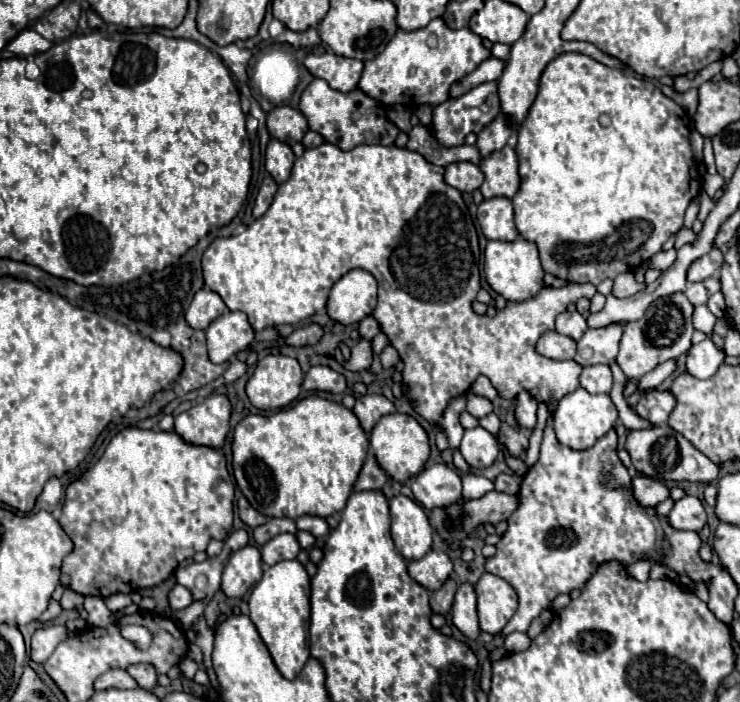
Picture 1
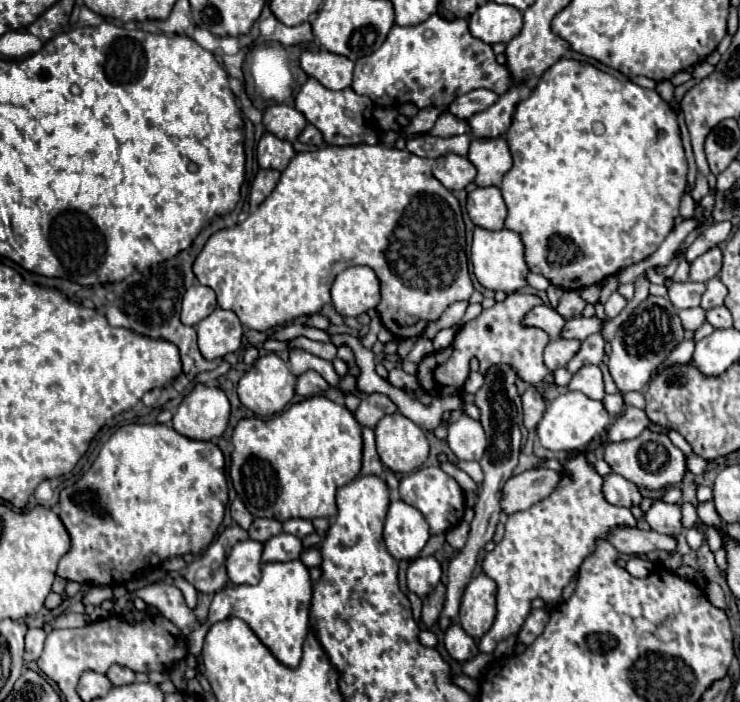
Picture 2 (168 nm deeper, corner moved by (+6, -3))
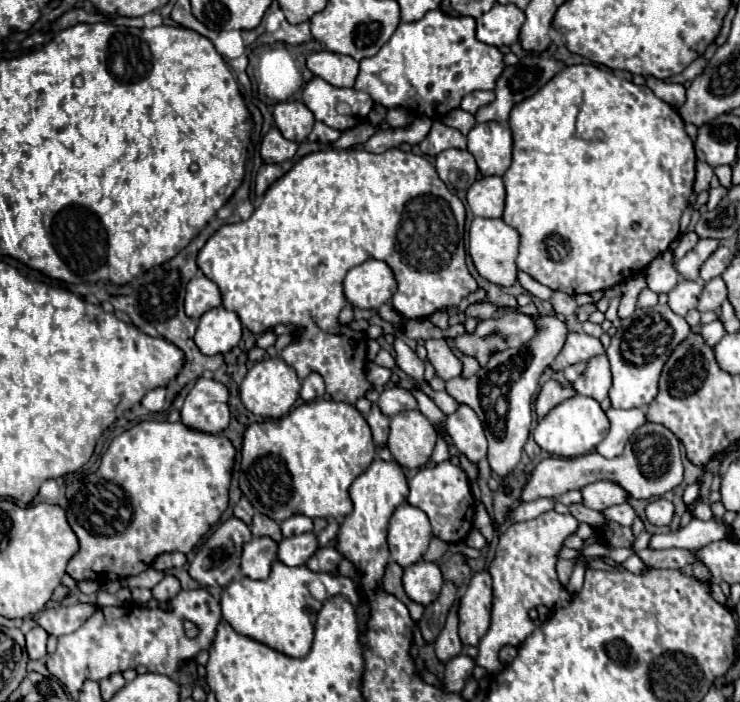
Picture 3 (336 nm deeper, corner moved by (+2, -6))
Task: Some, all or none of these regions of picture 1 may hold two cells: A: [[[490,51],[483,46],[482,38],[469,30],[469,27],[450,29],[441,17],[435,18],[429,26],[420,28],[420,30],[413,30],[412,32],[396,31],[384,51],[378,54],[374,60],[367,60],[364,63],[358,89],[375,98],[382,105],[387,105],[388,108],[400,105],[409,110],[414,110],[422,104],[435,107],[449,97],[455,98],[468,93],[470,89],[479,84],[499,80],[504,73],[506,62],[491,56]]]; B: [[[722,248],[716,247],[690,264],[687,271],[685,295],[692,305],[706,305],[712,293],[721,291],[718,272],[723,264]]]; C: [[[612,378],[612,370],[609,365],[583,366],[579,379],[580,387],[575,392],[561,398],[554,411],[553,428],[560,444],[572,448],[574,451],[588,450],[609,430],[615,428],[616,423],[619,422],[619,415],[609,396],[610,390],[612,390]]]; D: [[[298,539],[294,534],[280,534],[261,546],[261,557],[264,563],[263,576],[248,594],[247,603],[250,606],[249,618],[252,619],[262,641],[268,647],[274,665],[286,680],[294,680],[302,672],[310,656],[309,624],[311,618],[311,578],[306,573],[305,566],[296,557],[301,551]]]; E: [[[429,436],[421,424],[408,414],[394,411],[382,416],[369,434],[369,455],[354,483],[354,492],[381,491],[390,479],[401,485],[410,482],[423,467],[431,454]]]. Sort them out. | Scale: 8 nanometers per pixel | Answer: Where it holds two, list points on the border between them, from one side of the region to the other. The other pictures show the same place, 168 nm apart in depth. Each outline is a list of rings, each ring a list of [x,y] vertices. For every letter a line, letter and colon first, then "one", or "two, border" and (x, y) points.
A: two, border (490, 54), (449, 88), (449, 96)
B: two, border (715, 275), (712, 274), (705, 279), (687, 283)
C: two, border (580, 387), (583, 387), (589, 393), (603, 392), (608, 394)
D: two, border (295, 559), (280, 560), (266, 567)
E: two, border (370, 449), (375, 461), (389, 479)

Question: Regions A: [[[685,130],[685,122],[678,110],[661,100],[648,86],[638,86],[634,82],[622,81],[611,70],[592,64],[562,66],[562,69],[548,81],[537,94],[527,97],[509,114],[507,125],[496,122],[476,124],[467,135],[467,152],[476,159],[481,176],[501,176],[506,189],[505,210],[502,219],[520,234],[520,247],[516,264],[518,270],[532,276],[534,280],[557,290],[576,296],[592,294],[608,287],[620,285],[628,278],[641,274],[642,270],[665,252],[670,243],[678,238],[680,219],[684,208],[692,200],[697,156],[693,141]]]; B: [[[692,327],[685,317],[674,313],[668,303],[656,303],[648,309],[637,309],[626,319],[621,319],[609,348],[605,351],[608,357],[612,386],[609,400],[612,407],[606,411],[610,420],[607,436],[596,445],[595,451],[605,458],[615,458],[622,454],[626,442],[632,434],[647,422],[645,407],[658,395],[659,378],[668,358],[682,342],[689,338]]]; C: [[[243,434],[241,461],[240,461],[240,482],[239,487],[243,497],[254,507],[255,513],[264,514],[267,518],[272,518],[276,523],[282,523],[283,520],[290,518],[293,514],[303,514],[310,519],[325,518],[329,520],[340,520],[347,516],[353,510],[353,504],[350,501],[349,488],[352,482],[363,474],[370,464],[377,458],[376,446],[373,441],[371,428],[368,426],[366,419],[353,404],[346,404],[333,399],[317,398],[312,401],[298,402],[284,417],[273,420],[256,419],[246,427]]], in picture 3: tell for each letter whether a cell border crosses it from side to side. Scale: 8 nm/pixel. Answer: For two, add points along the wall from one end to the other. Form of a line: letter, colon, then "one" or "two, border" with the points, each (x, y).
A: two, border (508, 124), (512, 141), (511, 164), (505, 170), (503, 176)
B: two, border (612, 407), (628, 408), (643, 408)
C: one

